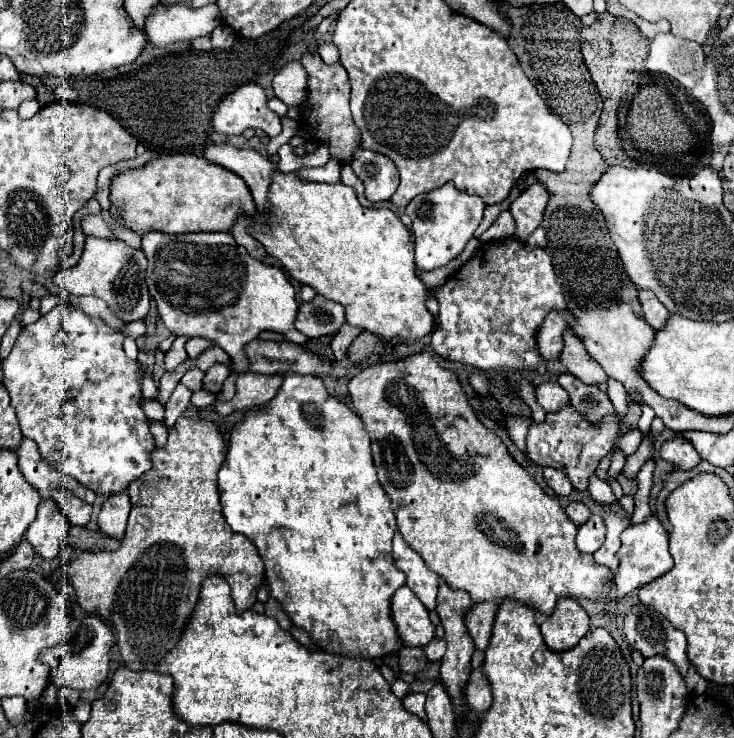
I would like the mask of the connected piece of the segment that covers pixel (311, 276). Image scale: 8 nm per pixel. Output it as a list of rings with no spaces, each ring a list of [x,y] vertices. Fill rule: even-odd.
[[[276,171],[274,177],[272,177],[272,187],[268,191],[268,201],[270,201],[270,217],[266,219],[268,225],[270,225],[270,231],[268,233],[256,233],[256,239],[266,247],[268,255],[276,257],[286,269],[288,273],[300,281],[302,285],[308,285],[312,287],[318,295],[324,295],[326,299],[332,299],[336,303],[340,303],[344,309],[346,309],[346,321],[362,331],[370,331],[386,341],[392,341],[394,337],[398,339],[422,339],[426,335],[432,333],[434,325],[436,325],[436,317],[426,309],[426,293],[428,293],[428,285],[422,281],[422,277],[418,275],[418,267],[414,263],[414,241],[406,229],[406,225],[398,219],[396,213],[392,213],[390,209],[366,209],[358,203],[356,199],[356,193],[352,187],[346,187],[342,183],[336,183],[336,185],[330,185],[330,183],[314,183],[314,181],[306,181],[306,179],[300,179],[296,177],[294,173],[280,173]]]

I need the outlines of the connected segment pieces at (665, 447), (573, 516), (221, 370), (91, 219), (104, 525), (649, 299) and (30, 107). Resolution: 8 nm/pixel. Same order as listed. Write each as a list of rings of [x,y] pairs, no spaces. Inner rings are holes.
[[[676,435],[674,439],[664,441],[660,451],[658,451],[658,457],[668,461],[668,463],[674,463],[686,471],[700,463],[700,455],[696,453],[694,445],[688,439],[684,439],[682,435]]]
[[[570,501],[568,507],[566,507],[566,515],[570,517],[572,523],[582,525],[584,521],[590,519],[590,509],[582,501]]]
[[[216,363],[216,365],[212,365],[206,373],[204,373],[204,389],[206,391],[210,391],[212,395],[216,395],[216,393],[220,393],[222,391],[222,383],[224,383],[224,379],[230,375],[230,369],[226,367],[226,365],[220,365],[220,363]]]
[[[86,215],[82,219],[82,231],[84,235],[92,235],[92,237],[112,237],[114,235],[100,215]]]
[[[114,493],[110,495],[104,505],[102,511],[98,515],[98,527],[102,533],[106,533],[108,537],[114,539],[122,539],[124,537],[124,529],[126,529],[126,521],[128,521],[128,513],[130,513],[130,501],[128,501],[128,493]]]
[[[642,291],[638,295],[640,303],[642,303],[642,311],[644,311],[644,319],[654,327],[654,329],[662,329],[668,323],[668,309],[664,309],[664,305],[654,297],[654,293],[650,291]]]
[[[32,99],[32,101],[24,101],[24,103],[18,107],[18,115],[20,115],[22,119],[30,119],[38,109],[40,109],[40,105],[38,105],[36,99]]]

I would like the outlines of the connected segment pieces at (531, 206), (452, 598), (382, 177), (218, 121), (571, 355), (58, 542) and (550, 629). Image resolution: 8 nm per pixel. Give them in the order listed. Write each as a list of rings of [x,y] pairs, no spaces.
[[[530,185],[512,201],[510,213],[516,219],[516,237],[526,241],[526,237],[540,225],[544,207],[548,203],[548,191],[542,185]]]
[[[440,581],[438,585],[438,599],[436,599],[436,613],[440,615],[440,621],[442,621],[442,627],[446,631],[446,643],[448,643],[448,649],[442,657],[442,669],[440,669],[440,679],[444,683],[444,687],[448,689],[448,695],[452,697],[454,705],[456,705],[456,713],[462,713],[464,705],[462,705],[462,687],[466,685],[468,681],[468,675],[470,675],[470,659],[472,659],[472,653],[474,653],[474,645],[472,645],[472,639],[466,631],[466,625],[464,622],[465,616],[473,605],[473,601],[470,595],[464,590],[453,591],[447,586],[444,581]]]
[[[358,149],[354,153],[352,169],[358,175],[358,179],[364,183],[366,199],[370,203],[388,201],[394,195],[400,181],[396,165],[388,157],[376,151]]]
[[[256,83],[242,85],[236,93],[230,93],[216,109],[212,117],[214,129],[226,137],[242,135],[248,127],[262,129],[270,138],[280,135],[282,121],[268,111],[266,93]]]
[[[564,333],[564,351],[560,361],[568,367],[572,375],[576,375],[586,385],[602,385],[608,381],[608,375],[602,367],[588,355],[584,343],[574,333]]]
[[[46,497],[38,505],[38,515],[34,523],[26,531],[26,541],[34,547],[34,551],[44,557],[52,559],[58,555],[60,547],[66,545],[68,535],[68,519],[60,509],[56,509],[56,503],[52,497]]]
[[[564,597],[556,603],[554,613],[540,623],[540,631],[552,651],[568,651],[590,631],[588,613],[576,599]]]

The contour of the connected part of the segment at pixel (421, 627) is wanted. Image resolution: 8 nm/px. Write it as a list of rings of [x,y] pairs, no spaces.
[[[406,585],[392,595],[390,617],[402,645],[426,645],[434,639],[434,625],[428,619],[428,609]]]

